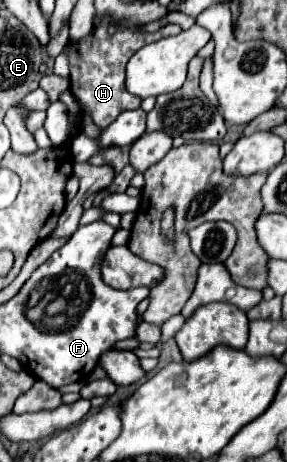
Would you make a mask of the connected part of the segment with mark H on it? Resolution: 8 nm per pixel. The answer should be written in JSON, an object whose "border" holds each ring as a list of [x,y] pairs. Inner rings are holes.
{"border":[[[102,21],[102,25],[94,27],[88,37],[70,45],[70,91],[76,95],[82,111],[88,111],[98,127],[108,127],[122,111],[140,107],[140,99],[130,95],[124,87],[124,69],[128,59],[144,45],[182,31],[180,25],[166,25],[152,35],[142,35],[134,27],[118,29],[114,35],[108,35],[106,27],[108,21]]]}

